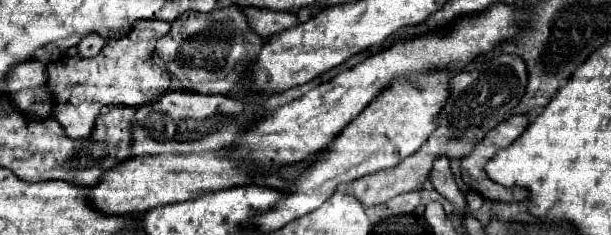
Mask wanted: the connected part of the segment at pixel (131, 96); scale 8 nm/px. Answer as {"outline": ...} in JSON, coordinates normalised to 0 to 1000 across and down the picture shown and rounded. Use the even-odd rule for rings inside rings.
{"outline":[[[231,85],[208,153],[178,170],[155,247],[106,238],[77,281],[77,357],[83,374],[87,426],[93,426],[87,494],[106,545],[113,587],[146,579],[169,451],[234,451],[257,426],[260,409],[267,409],[267,391],[277,383],[280,332],[249,264],[254,179],[267,145],[273,145],[277,119],[277,94]]]}

